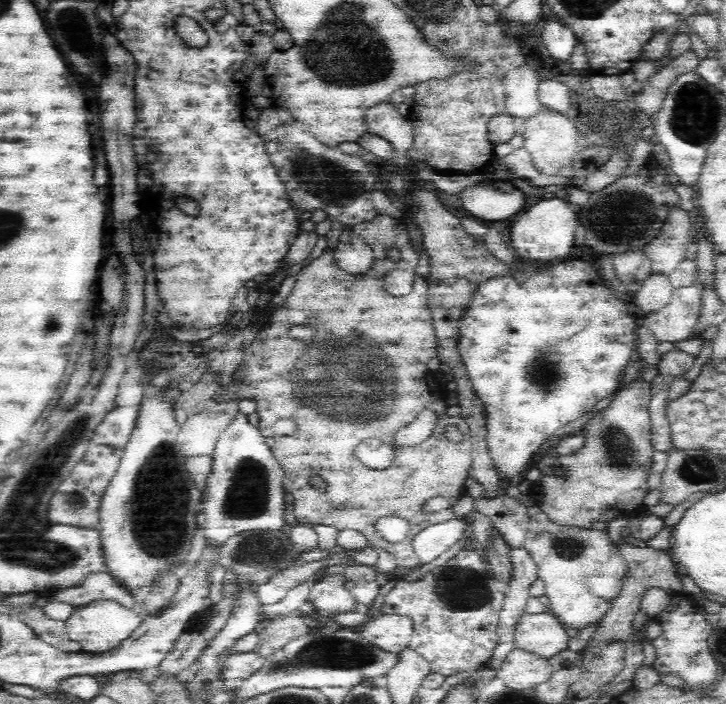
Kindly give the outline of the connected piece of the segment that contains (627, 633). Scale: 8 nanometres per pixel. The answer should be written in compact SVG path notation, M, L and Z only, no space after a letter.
M622 542L618 546L622 558L626 560L626 574L622 576L622 586L618 598L612 602L610 612L600 620L600 628L592 634L594 644L608 644L610 640L624 640L632 636L632 620L634 614L642 608L642 598L646 596L648 590L664 590L668 594L684 594L684 582L682 576L678 576L678 564L674 560L672 548L668 550L656 550L656 548L640 548L640 546L630 546L628 542Z

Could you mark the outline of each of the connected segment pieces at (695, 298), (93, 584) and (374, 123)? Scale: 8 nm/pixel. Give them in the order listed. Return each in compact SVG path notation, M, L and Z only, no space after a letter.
M698 284L676 288L674 294L672 294L672 300L668 302L668 306L658 310L658 312L646 314L644 320L640 322L640 326L650 328L658 342L682 342L682 340L688 340L688 338L702 338L702 334L696 332L700 312L702 312L702 290L704 288L700 288Z
M92 572L80 582L80 586L76 584L64 590L56 590L52 592L52 596L54 600L72 604L74 608L92 604L96 600L114 600L130 610L136 604L142 604L142 600L136 600L134 596L130 596L130 592L126 592L126 588L118 584L108 572Z
M378 102L366 112L368 134L376 134L390 142L394 148L394 166L410 170L408 150L414 148L414 124L408 116L402 116L394 104Z

